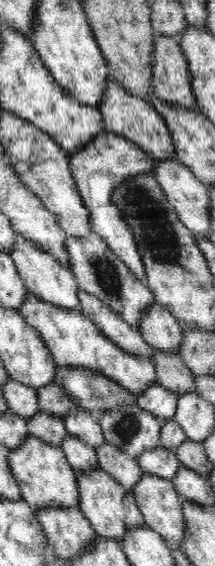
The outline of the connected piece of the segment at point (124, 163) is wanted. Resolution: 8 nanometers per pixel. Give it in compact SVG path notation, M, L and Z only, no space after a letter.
M107 130L82 150L69 156L70 169L83 198L85 207L89 209L91 227L109 246L115 255L131 270L131 272L145 285L145 266L138 250L135 233L129 227L129 223L123 219L123 211L113 205L112 195L115 189L119 189L129 178L137 177L138 174L150 174L157 165L157 160L139 149L127 138Z

